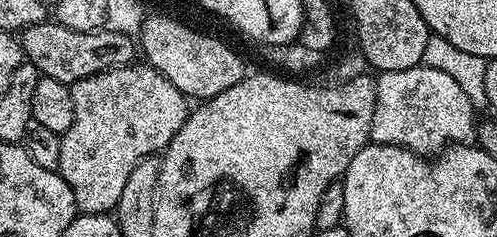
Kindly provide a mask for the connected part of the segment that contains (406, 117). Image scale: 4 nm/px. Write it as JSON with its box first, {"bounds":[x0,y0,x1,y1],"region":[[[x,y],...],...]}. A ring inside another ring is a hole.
{"bounds":[371,65,477,156],"region":[[[427,65],[384,70],[375,78],[375,111],[371,142],[403,146],[414,154],[435,156],[452,144],[467,144],[475,137],[477,110],[457,80]]]}

